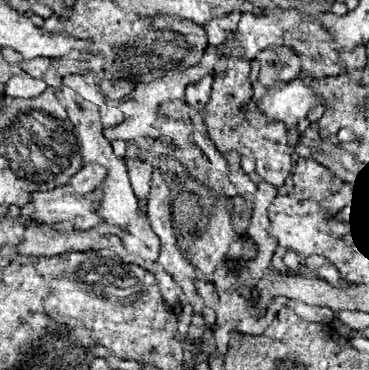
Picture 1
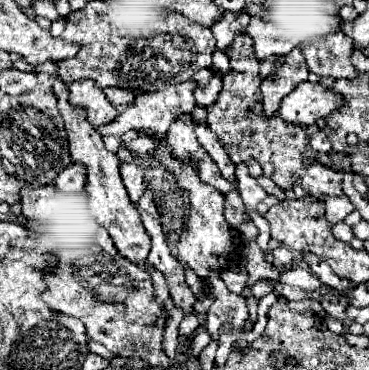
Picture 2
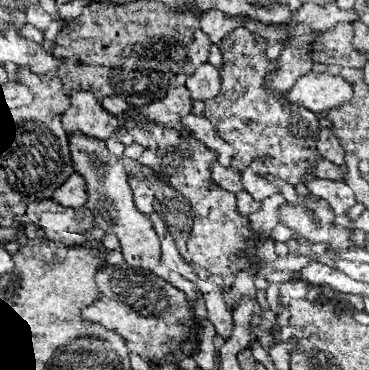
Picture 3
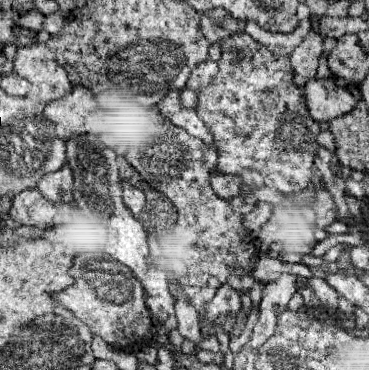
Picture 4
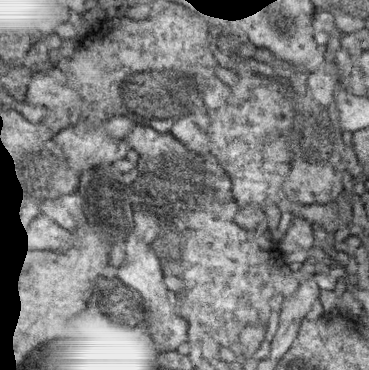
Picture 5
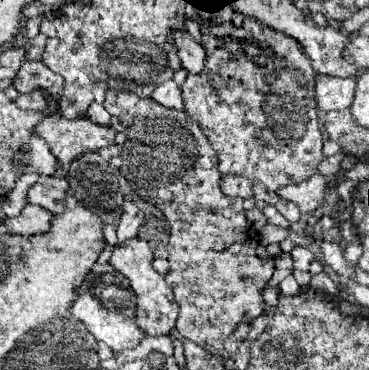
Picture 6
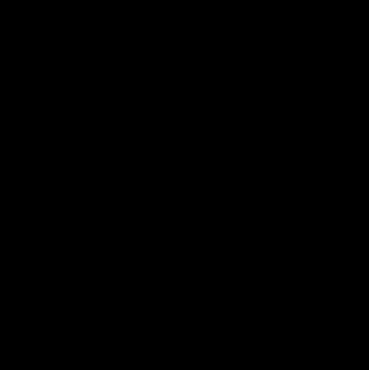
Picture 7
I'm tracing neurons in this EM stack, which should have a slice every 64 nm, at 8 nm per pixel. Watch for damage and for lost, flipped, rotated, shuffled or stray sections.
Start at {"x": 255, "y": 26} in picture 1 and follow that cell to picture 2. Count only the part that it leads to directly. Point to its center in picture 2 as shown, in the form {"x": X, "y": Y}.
{"x": 270, "y": 39}

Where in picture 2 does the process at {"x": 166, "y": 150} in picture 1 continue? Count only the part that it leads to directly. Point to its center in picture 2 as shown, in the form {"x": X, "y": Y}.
{"x": 143, "y": 145}

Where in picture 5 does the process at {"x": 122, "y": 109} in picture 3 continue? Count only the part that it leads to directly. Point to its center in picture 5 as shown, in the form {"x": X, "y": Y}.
{"x": 120, "y": 127}

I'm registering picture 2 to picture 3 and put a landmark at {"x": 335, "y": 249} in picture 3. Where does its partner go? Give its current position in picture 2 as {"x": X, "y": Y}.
{"x": 322, "y": 259}

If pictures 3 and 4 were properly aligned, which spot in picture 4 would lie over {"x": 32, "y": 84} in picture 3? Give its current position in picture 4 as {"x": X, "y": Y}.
{"x": 33, "y": 72}

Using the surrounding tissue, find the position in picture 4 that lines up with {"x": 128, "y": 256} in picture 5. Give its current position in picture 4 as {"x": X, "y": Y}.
{"x": 115, "y": 231}

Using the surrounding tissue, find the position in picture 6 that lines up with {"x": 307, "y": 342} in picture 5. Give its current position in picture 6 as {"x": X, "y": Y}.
{"x": 283, "y": 323}

